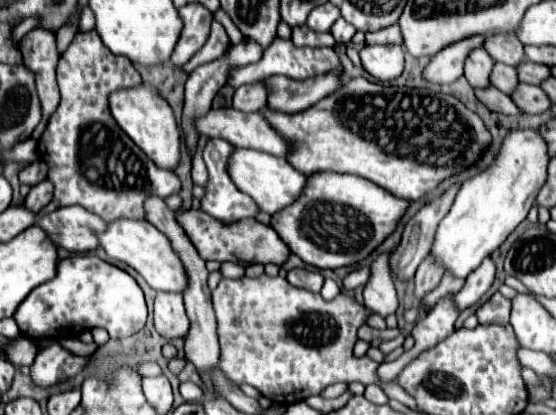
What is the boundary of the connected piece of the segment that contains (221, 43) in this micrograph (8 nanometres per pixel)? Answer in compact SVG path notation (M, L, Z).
M212 20L210 36L208 36L206 44L190 58L190 62L186 62L186 64L184 64L182 68L178 68L178 70L182 70L182 72L192 72L192 70L198 68L200 64L212 62L212 60L220 58L220 56L224 54L226 46L228 46L228 36L226 36L226 32L224 32L224 26L222 26L220 22L216 22L216 20Z

